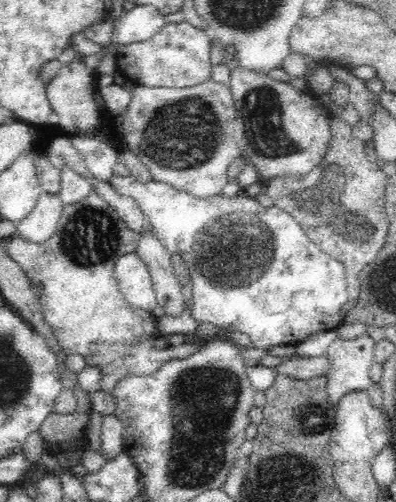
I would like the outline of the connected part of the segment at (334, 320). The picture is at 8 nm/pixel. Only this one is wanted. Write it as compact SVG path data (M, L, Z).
M113 176L109 180L109 184L117 190L119 196L129 196L133 198L137 204L139 204L139 210L149 218L149 228L153 228L153 232L157 234L157 238L161 240L161 246L169 252L169 254L179 254L179 258L185 260L185 264L189 266L189 272L191 272L191 282L193 282L193 300L191 300L191 316L195 322L199 324L213 324L215 328L221 328L221 330L233 330L233 332L243 332L247 334L255 348L257 350L273 350L277 346L285 346L285 344L301 344L305 342L307 338L311 338L313 334L321 334L321 332L329 332L329 330L339 330L339 324L343 322L343 314L341 314L341 306L345 302L349 302L349 292L347 292L347 284L345 284L345 268L341 266L341 260L333 260L333 256L325 256L321 252L319 246L315 246L307 236L305 232L301 230L301 224L297 224L297 220L293 220L293 216L281 212L281 208L273 206L273 208L263 208L259 206L253 198L239 198L233 196L233 198L225 198L225 196L215 196L215 198L195 198L191 194L185 194L185 192L179 192L179 190L173 190L169 184L163 184L163 182L149 182L149 184L139 184L139 182L133 182L131 178L119 178L119 176Z

